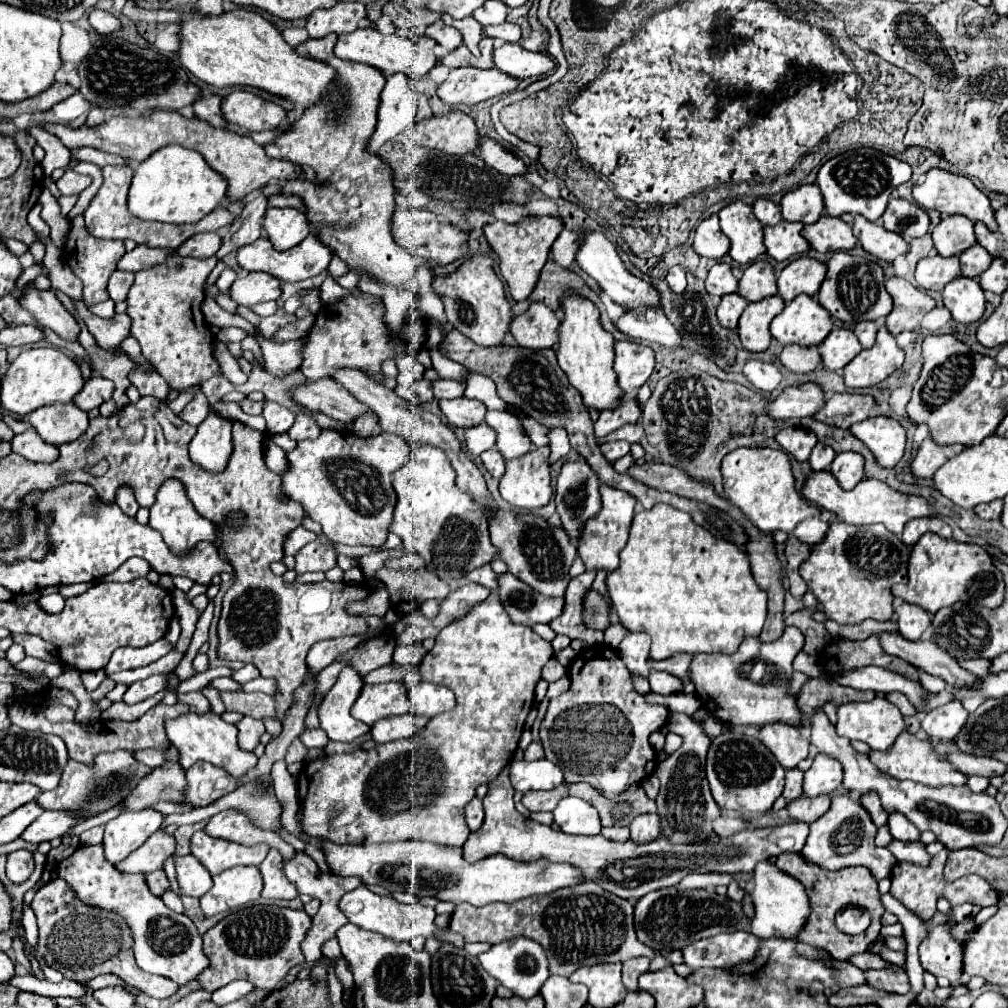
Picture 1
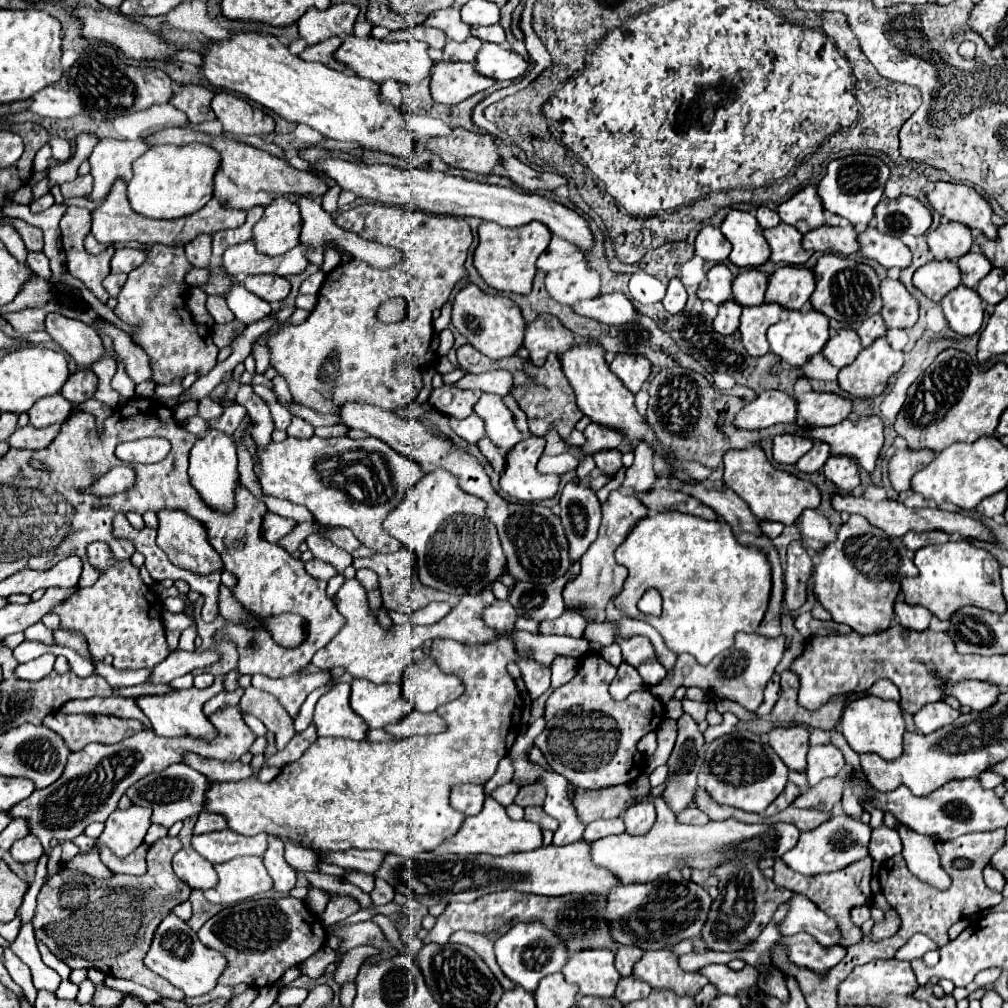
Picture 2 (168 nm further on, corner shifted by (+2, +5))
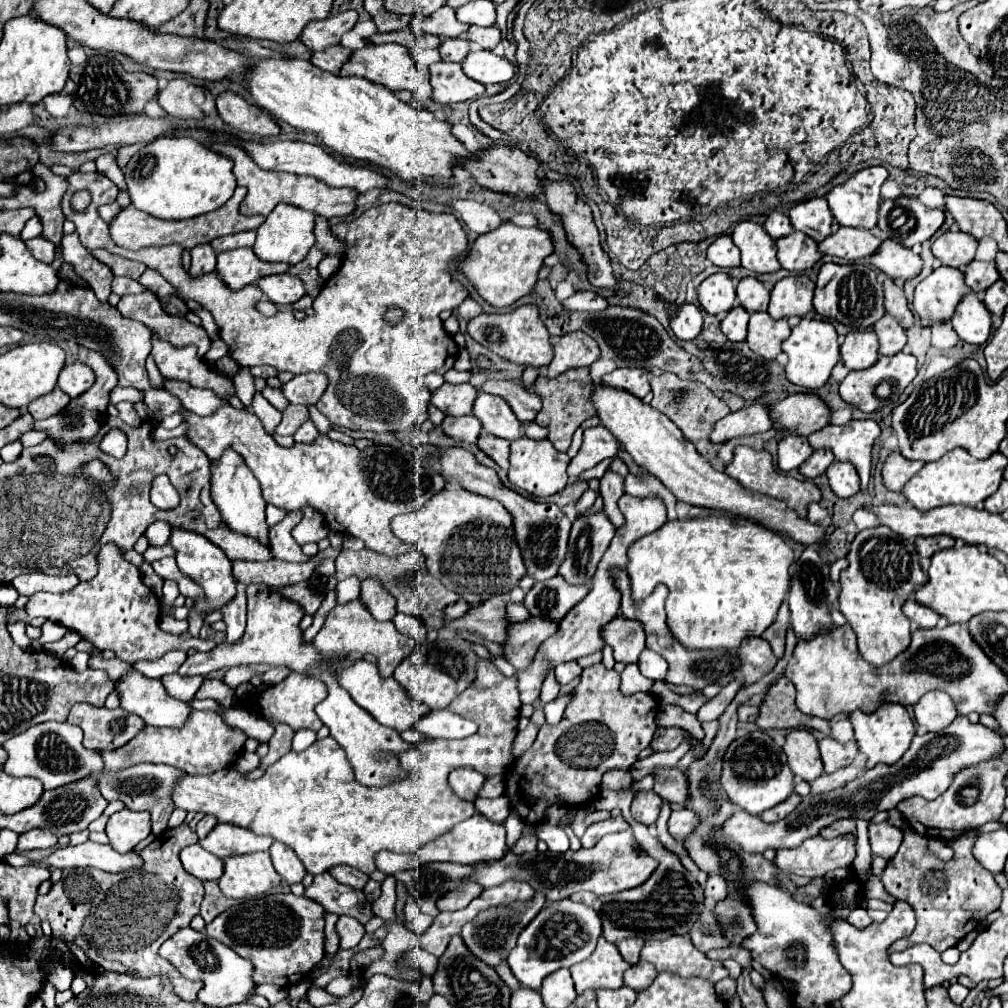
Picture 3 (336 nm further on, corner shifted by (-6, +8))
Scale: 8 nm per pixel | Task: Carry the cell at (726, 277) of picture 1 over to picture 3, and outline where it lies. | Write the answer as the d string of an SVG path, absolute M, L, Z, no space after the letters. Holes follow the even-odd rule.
M726 273L710 275L698 287L700 307L710 315L728 313L736 301L736 287Z

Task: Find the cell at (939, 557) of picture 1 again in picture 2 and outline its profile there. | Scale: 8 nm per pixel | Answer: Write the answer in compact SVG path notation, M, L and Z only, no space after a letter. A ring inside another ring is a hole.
M966 540L946 542L940 546L924 546L916 552L914 564L920 572L918 580L900 582L904 600L908 604L924 606L940 620L948 620L952 612L968 604L974 604L998 614L1006 610L1002 582L1000 582L1000 564L984 548L978 548Z

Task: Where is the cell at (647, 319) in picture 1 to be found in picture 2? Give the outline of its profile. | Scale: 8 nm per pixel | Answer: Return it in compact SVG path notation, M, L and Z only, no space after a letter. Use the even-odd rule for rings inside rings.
M620 292L578 302L574 304L574 310L608 326L622 326L628 322L636 322L638 318L638 310L634 308L632 300Z

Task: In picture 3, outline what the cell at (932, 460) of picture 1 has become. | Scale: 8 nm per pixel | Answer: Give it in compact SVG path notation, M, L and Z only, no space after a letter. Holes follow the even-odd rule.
M898 451L890 453L882 465L882 481L888 491L902 491L906 481L922 469L922 461L908 461Z

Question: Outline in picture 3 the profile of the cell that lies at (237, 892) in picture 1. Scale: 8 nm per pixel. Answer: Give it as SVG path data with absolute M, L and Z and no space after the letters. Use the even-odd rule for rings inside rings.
M264 851L244 853L224 859L224 875L218 885L226 897L256 897L280 883L280 875L272 867L270 855Z

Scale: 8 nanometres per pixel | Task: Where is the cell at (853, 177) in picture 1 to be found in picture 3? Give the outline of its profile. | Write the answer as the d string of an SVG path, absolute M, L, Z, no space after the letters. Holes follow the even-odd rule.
M868 167L858 171L844 185L834 187L826 201L838 225L872 229L878 221L880 187L886 181L888 171L884 167Z

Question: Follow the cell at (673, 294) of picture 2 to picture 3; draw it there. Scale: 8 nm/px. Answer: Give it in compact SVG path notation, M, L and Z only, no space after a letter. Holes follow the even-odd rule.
M684 303L670 319L670 327L680 341L694 341L702 331L702 313L696 305Z

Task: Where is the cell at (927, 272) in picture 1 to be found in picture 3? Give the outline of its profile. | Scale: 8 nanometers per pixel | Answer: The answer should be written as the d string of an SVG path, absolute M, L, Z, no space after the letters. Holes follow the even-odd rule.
M942 265L916 287L912 307L920 317L920 325L932 327L938 321L950 321L956 305L968 293L972 289L964 283L962 271Z

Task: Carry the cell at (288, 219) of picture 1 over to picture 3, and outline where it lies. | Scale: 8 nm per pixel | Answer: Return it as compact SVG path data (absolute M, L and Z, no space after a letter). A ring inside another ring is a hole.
M278 205L266 217L266 221L256 229L256 243L254 243L252 251L256 253L258 259L268 261L268 263L288 263L288 265L300 263L308 255L312 245L316 243L314 219L316 217L310 211L304 211L300 207Z

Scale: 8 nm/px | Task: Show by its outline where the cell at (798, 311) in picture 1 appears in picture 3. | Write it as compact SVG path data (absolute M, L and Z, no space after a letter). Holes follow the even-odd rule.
M802 319L798 327L792 329L792 335L782 343L782 351L788 355L786 363L786 379L794 385L806 387L806 389L820 389L834 365L840 361L840 351L838 351L838 335L836 329L830 321L824 319Z

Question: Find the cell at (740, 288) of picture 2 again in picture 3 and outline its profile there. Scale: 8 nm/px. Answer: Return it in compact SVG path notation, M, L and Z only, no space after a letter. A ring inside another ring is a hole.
M746 277L736 287L736 299L748 313L766 311L770 301L770 291L758 279Z

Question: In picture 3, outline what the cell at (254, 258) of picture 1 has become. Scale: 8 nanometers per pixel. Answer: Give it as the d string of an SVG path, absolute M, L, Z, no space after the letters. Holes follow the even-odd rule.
M248 247L220 253L218 265L216 265L218 277L232 291L252 285L266 275L284 273L284 271L288 271L286 263L264 263Z

